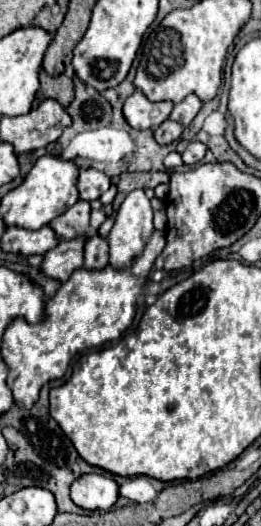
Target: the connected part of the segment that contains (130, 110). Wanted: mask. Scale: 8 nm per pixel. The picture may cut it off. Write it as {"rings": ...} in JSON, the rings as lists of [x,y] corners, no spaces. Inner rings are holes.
{"rings":[[[139,89],[127,97],[123,105],[125,119],[133,129],[149,129],[161,125],[173,109],[171,101],[149,101]]]}

